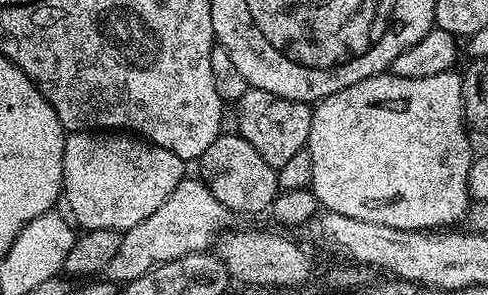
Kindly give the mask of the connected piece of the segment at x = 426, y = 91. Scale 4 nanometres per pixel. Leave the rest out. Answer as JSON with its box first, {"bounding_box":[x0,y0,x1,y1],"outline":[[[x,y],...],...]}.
{"bounding_box":[306,70,472,231],"outline":[[[445,70],[436,76],[423,78],[401,78],[393,72],[383,72],[360,80],[348,88],[340,88],[340,92],[332,92],[332,96],[323,98],[312,109],[312,128],[306,141],[307,152],[312,156],[312,180],[309,189],[314,191],[319,207],[323,211],[348,216],[352,220],[364,220],[368,224],[380,224],[397,230],[437,231],[439,228],[450,228],[465,219],[466,211],[472,201],[468,188],[468,168],[472,151],[466,118],[462,114],[462,75],[454,70]]]}

